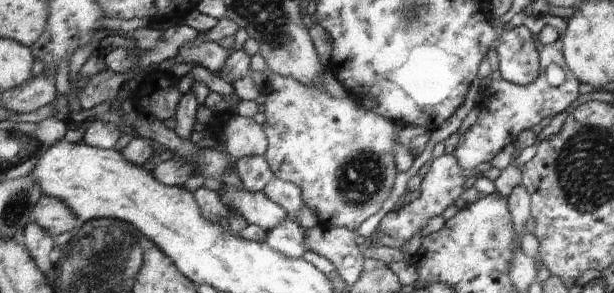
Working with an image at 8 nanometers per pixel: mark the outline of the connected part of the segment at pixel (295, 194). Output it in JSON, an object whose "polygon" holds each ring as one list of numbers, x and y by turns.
{"polygon":[[275,176,269,186,265,188,267,193,277,204,288,210,291,220,295,220,297,224,301,224,301,212,305,210,305,198,303,198,303,190,294,182,283,180,279,176]]}

